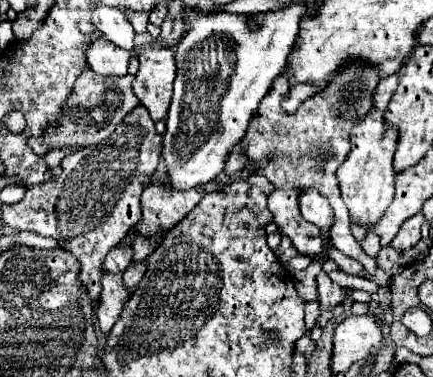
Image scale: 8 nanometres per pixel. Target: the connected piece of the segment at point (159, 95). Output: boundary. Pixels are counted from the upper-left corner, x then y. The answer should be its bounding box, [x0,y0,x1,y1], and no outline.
[134,48,176,120]

